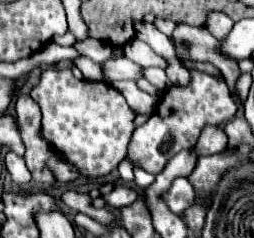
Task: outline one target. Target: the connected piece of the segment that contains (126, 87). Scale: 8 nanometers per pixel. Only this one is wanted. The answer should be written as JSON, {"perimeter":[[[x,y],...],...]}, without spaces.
{"perimeter":[[[117,81],[117,83],[113,83],[113,85],[115,85],[117,91],[121,91],[121,93],[125,95],[127,103],[129,103],[131,107],[135,107],[135,111],[137,111],[139,115],[143,115],[143,113],[153,113],[153,111],[157,109],[157,99],[151,97],[149,93],[141,91],[133,81]]]}

